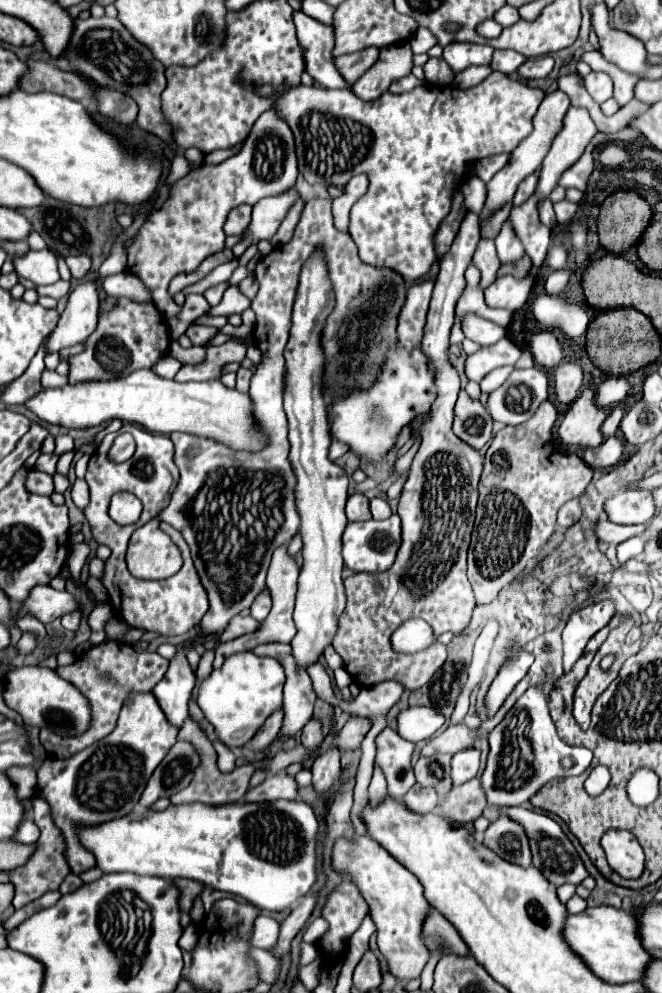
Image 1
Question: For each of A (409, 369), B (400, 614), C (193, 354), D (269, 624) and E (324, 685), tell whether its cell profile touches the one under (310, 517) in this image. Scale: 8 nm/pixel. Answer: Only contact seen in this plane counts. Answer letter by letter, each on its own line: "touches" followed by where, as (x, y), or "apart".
A: touches (328, 420)
B: touches (342, 612)
C: apart
D: touches (294, 621)
E: touches (312, 664)

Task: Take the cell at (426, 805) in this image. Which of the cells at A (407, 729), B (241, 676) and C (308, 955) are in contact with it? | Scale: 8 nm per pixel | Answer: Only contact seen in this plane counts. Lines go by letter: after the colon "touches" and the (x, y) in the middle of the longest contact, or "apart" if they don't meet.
A: apart
B: apart
C: apart

